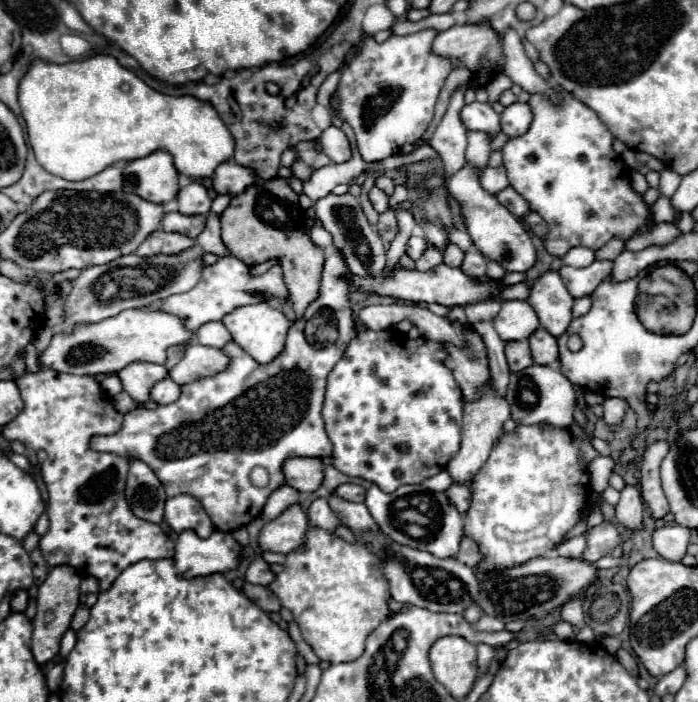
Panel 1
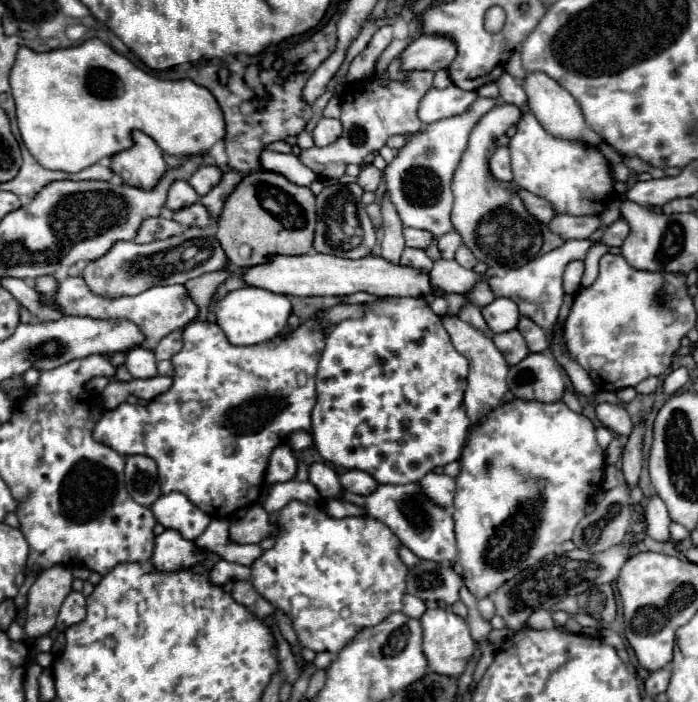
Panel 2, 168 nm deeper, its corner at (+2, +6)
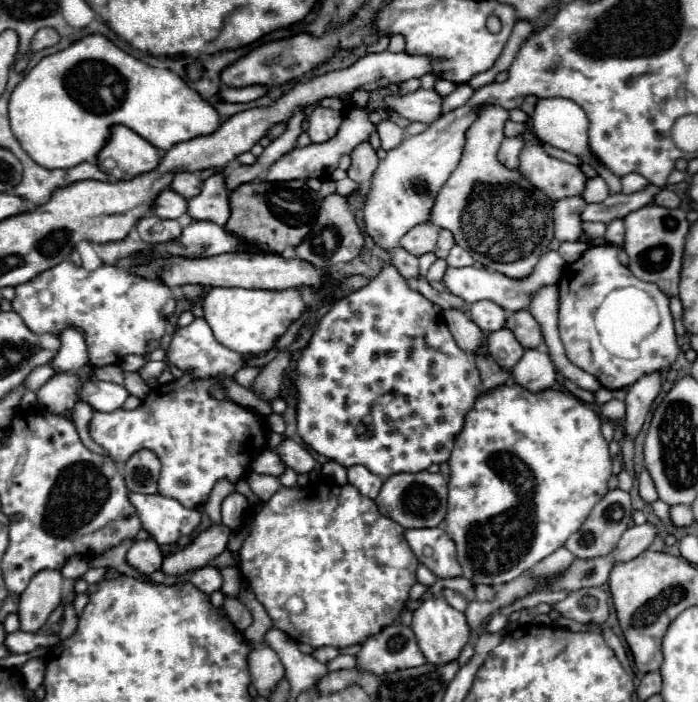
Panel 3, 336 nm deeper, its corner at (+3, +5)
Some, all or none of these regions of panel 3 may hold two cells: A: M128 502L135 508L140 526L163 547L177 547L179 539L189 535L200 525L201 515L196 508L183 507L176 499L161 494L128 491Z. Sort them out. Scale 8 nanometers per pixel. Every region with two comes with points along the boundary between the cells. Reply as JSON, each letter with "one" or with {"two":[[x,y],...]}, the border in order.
{"A":"one"}

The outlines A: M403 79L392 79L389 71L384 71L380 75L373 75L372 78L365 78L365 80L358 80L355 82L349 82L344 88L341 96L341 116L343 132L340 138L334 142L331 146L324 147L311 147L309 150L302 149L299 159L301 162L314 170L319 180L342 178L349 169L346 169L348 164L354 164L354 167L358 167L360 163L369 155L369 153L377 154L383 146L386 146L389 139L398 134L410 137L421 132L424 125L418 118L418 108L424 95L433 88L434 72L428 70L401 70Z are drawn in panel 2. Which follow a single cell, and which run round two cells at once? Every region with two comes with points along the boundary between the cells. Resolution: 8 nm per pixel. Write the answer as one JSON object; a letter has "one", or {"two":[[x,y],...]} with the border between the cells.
{"A":"one"}

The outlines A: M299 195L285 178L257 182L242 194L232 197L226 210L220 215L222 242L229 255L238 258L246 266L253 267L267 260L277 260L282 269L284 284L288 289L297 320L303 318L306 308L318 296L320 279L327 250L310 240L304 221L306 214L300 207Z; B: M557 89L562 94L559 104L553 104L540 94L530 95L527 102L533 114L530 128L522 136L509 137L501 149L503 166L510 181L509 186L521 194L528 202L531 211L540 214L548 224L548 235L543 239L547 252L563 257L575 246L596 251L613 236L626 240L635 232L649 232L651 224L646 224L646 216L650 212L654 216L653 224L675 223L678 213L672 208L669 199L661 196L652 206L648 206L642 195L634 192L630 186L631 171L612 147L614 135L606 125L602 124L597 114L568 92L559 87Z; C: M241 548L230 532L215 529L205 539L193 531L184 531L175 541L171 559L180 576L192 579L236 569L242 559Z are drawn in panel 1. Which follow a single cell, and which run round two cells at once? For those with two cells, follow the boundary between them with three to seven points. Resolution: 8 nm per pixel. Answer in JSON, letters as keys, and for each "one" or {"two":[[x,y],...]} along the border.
{"A":"one","B":"one","C":"one"}

